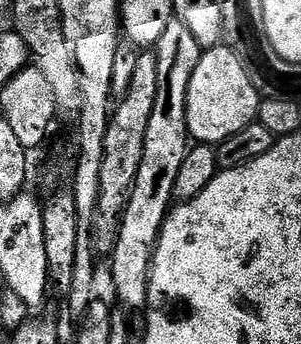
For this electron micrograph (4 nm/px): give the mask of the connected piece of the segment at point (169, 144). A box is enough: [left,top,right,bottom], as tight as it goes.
[111,21,204,312]

